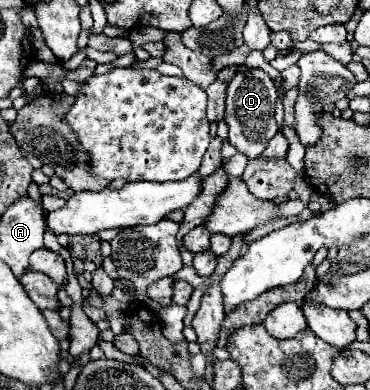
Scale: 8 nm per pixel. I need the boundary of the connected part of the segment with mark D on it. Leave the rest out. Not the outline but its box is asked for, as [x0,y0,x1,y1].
[226,66,278,160]

